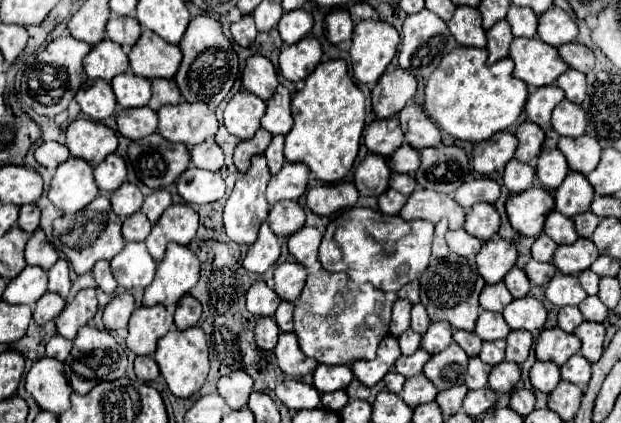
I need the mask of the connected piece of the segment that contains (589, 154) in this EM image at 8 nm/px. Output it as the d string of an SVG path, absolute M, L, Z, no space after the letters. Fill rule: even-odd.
M579 136L579 138L559 138L557 148L567 158L567 164L571 170L589 174L599 164L601 146L593 136Z

